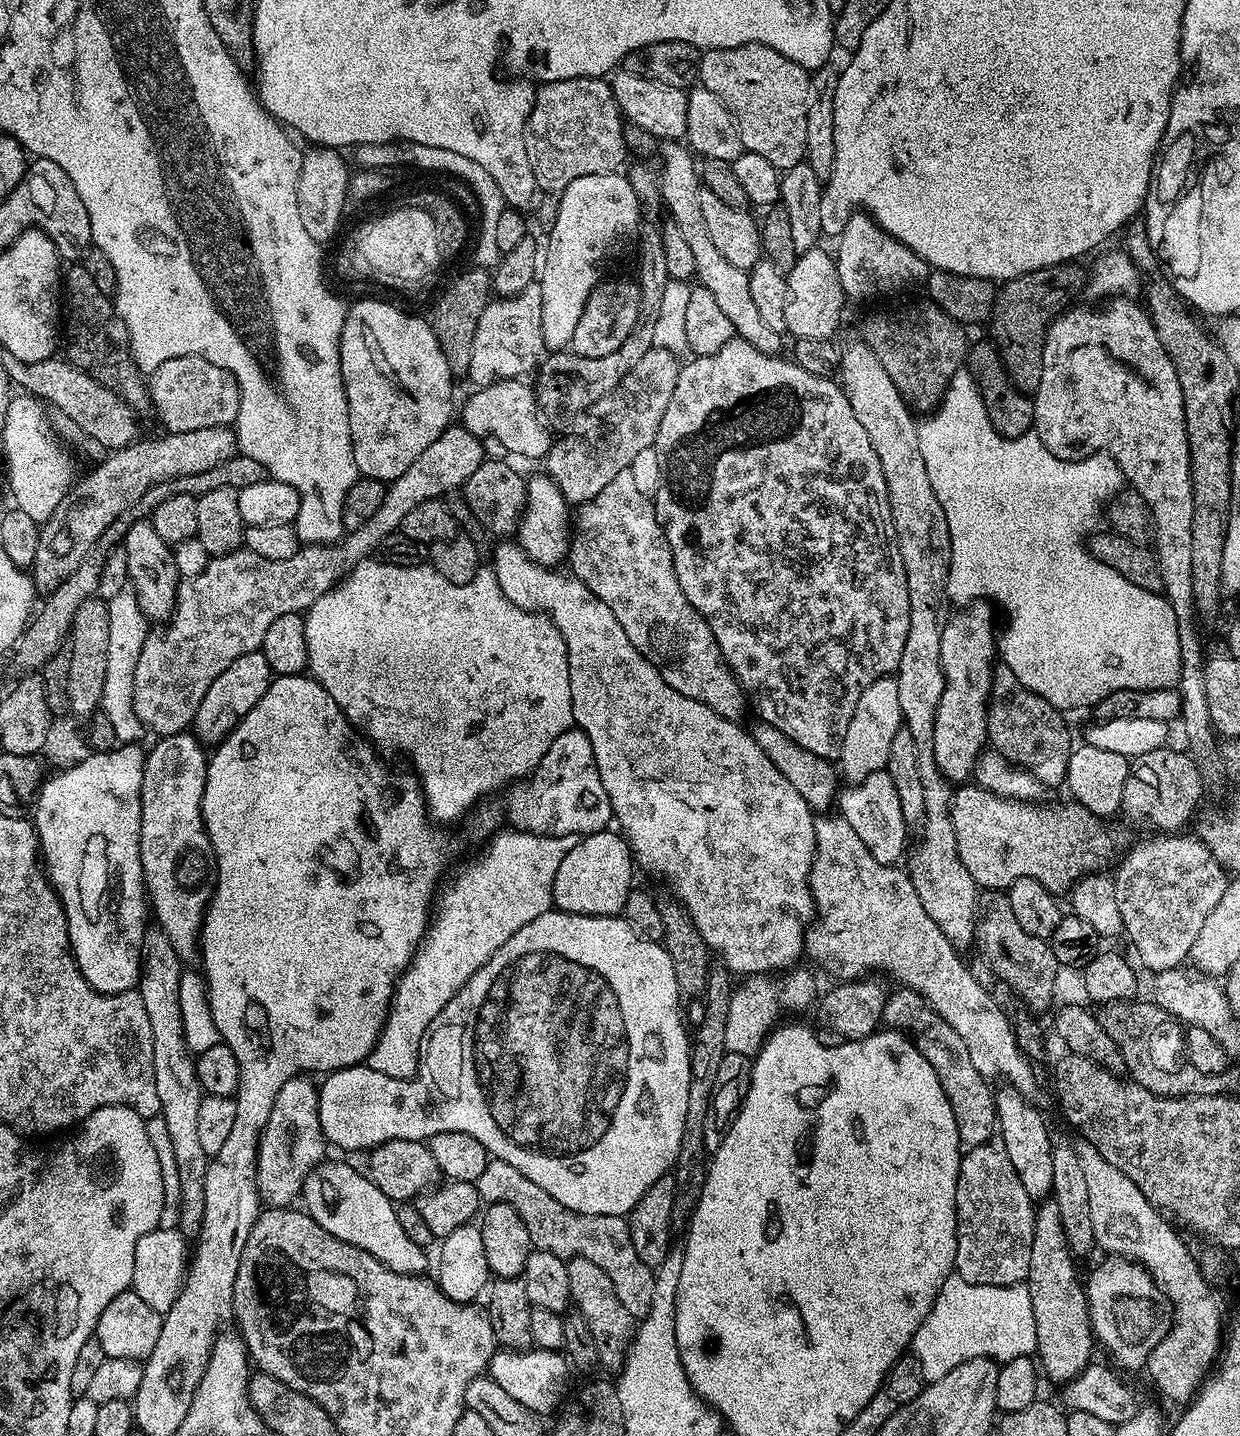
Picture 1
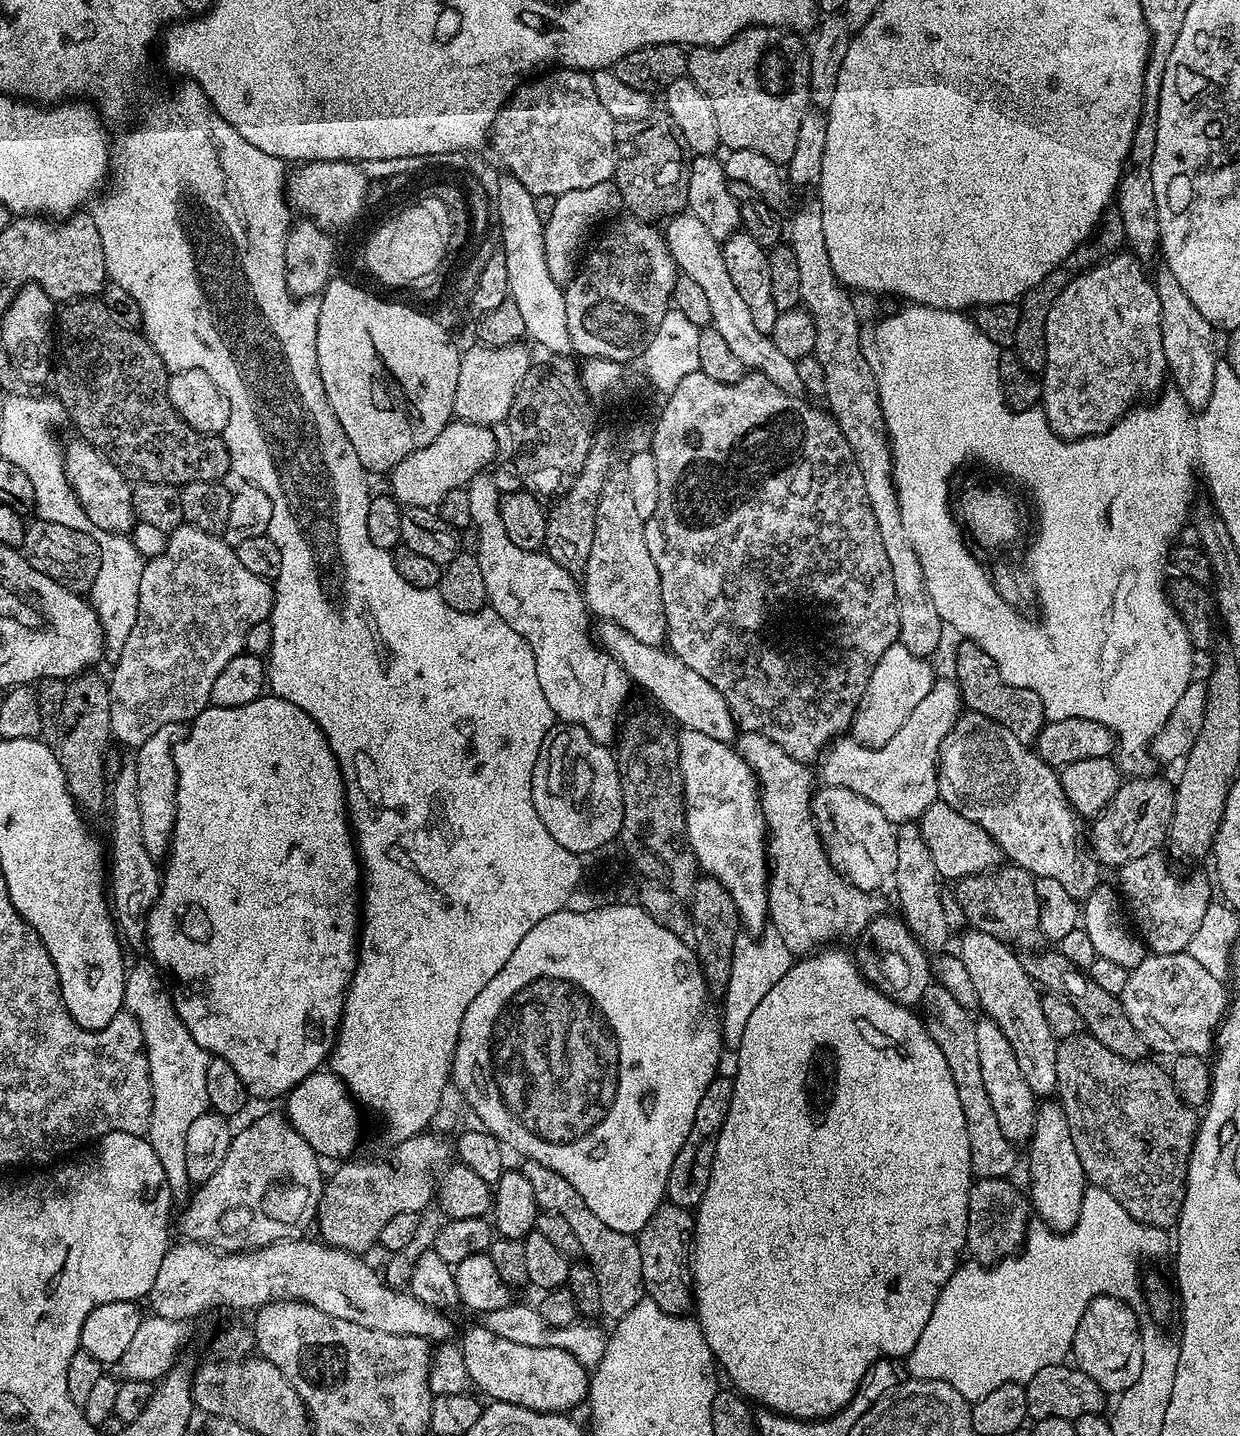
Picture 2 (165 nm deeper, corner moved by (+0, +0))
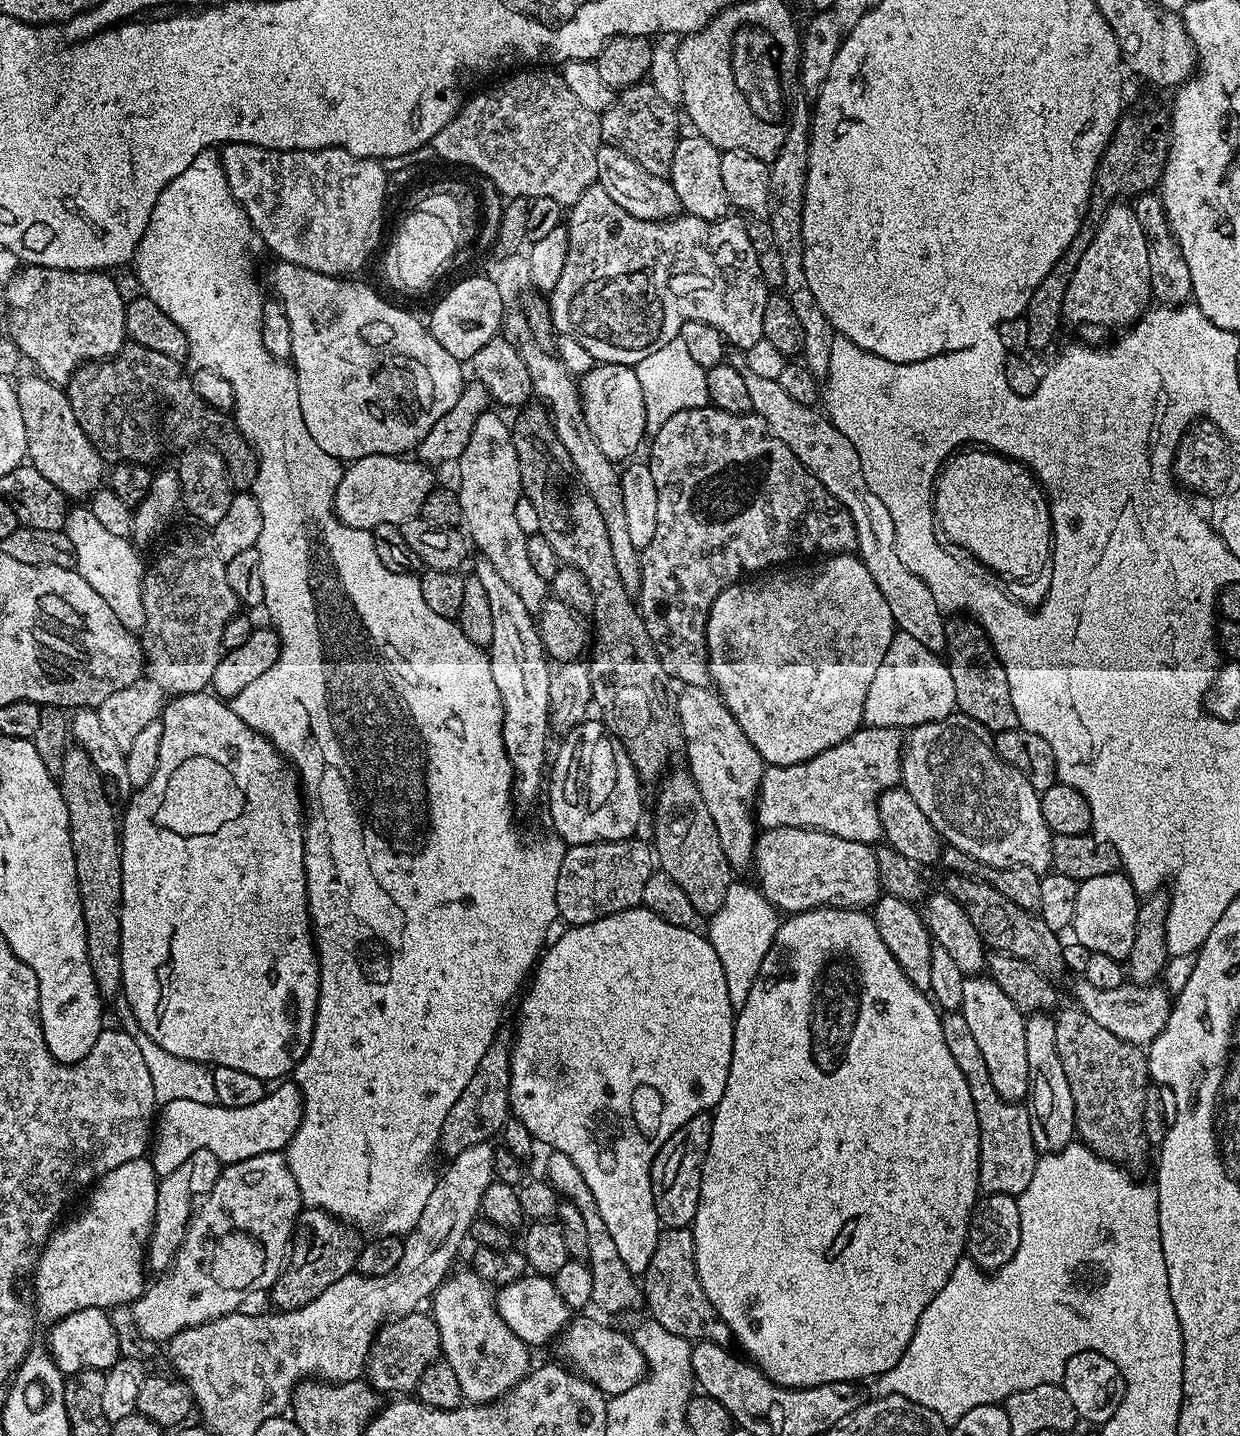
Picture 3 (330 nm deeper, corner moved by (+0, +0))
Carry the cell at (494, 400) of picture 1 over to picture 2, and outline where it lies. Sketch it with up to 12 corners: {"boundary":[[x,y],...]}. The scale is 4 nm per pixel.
{"boundary":[[453,419],[392,469],[404,508],[435,509],[496,456],[491,427]]}

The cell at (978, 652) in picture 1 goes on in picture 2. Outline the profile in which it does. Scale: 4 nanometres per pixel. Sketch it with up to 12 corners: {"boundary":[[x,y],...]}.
{"boundary":[[937,679],[890,742],[829,743],[827,786],[862,794],[892,825],[938,799],[940,747],[962,715]]}

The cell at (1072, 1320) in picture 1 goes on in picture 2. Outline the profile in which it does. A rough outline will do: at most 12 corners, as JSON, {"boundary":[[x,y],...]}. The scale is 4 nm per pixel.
{"boundary":[[1059,1099],[1036,1109],[1030,1208],[1076,1227],[1086,1177]]}

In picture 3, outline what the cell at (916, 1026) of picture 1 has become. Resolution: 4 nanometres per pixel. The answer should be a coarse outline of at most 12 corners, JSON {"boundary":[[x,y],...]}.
{"boundary":[[959,1010],[946,1042],[974,1098],[980,1192],[1020,1196],[1038,1153],[1030,1114],[994,1090]]}

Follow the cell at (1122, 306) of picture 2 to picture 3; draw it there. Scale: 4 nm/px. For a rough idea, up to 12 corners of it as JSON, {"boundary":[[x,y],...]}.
{"boundary":[[1113,202],[1066,286],[1065,325],[1135,324],[1154,300],[1135,207]]}

